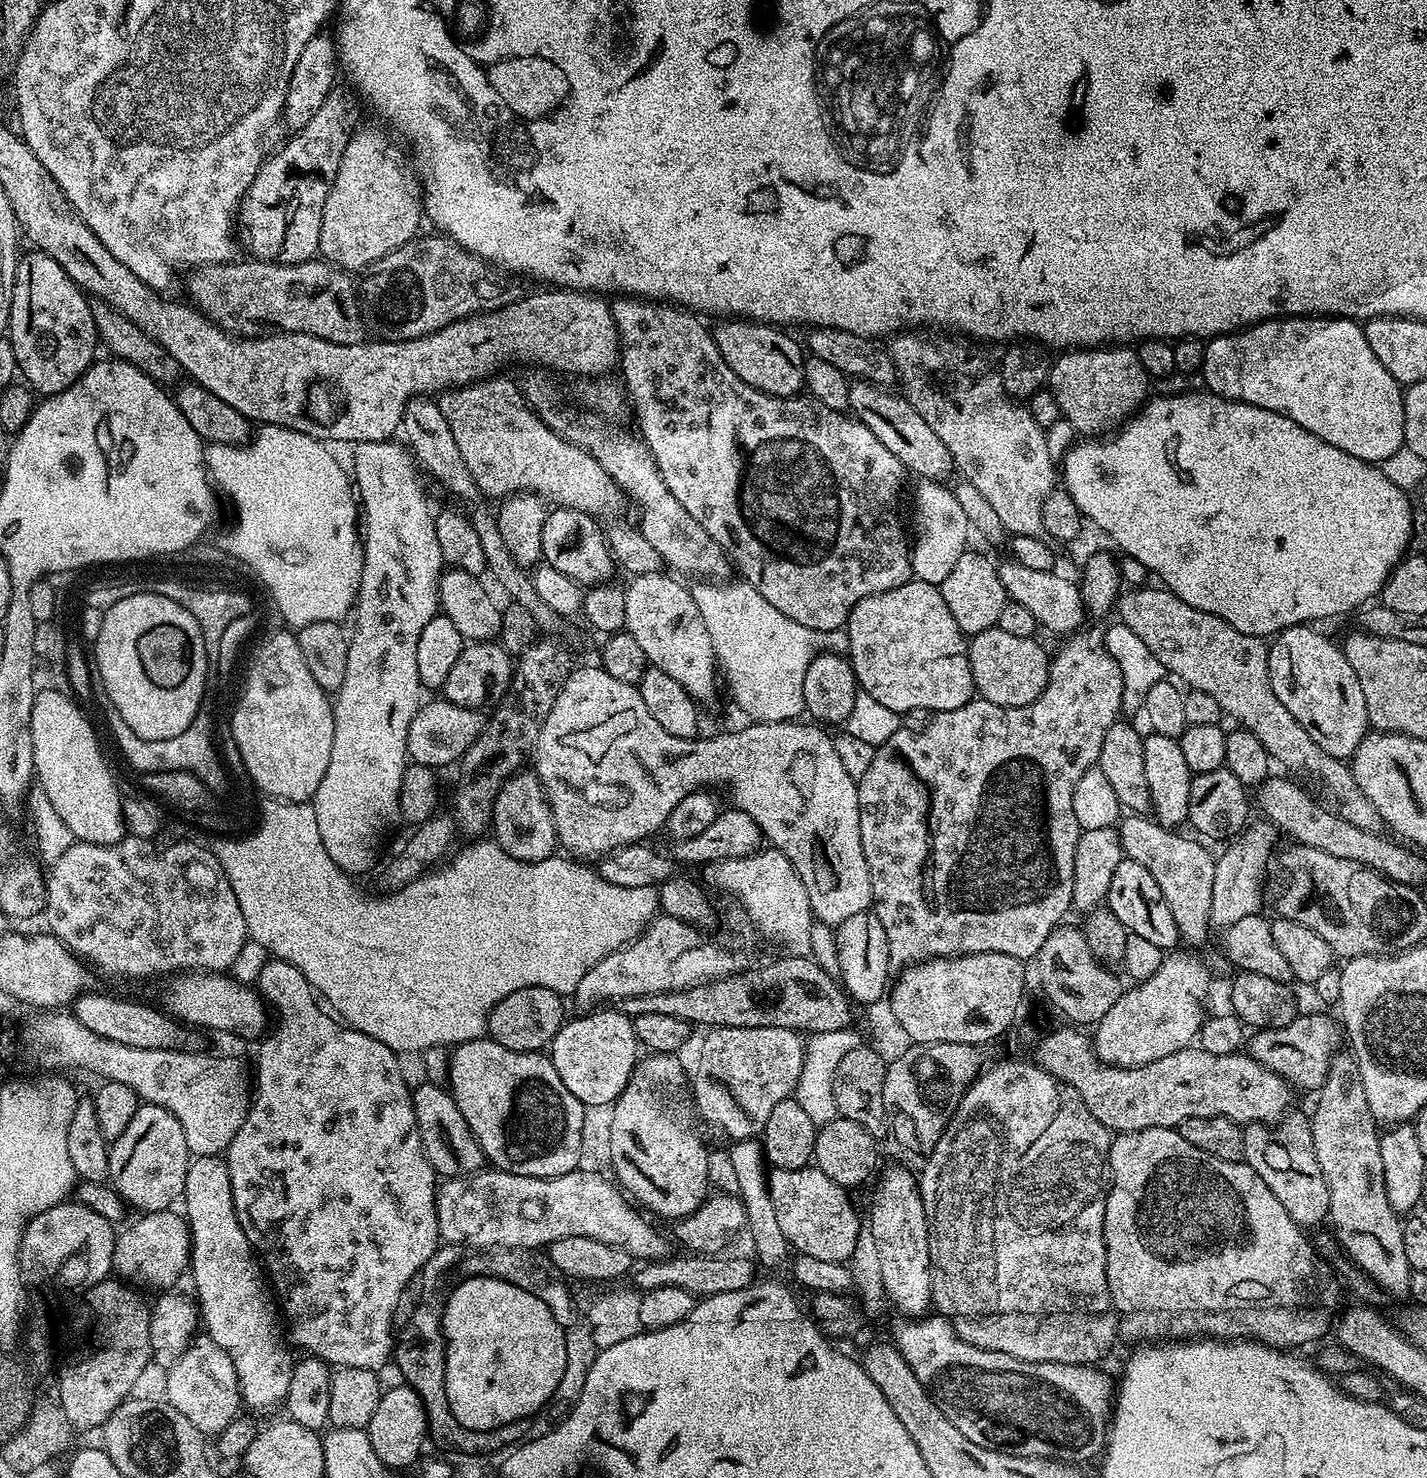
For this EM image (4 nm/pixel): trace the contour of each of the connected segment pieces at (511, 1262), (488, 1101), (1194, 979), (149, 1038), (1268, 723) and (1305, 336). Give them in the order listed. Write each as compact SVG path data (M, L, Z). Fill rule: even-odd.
M511 1249L497 1251L494 1255L496 1256L492 1260L491 1268L493 1275L508 1280L518 1285L520 1289L526 1289L541 1298L546 1306L550 1307L550 1312L557 1319L558 1326L563 1329L563 1337L566 1339L566 1370L550 1402L550 1408L553 1408L558 1416L563 1415L581 1396L586 1374L589 1373L590 1366L594 1364L600 1351L594 1342L592 1328L585 1322L581 1313L579 1316L578 1308L565 1285L567 1283L543 1253L535 1249Z
M490 1038L471 1040L465 1044L455 1045L451 1049L446 1084L458 1110L462 1110L462 1118L466 1118L470 1130L478 1138L480 1148L484 1151L489 1165L495 1166L501 1172L513 1172L519 1176L561 1176L581 1167L580 1147L584 1144L584 1112L586 1113L586 1108L585 1105L578 1102L578 1098L574 1098L574 1094L570 1094L570 1090L566 1090L566 1086L562 1086L562 1078L558 1078L558 1070L554 1070L552 1061L547 1055L540 1052L506 1050L506 1046L498 1046L498 1042L494 1042Z
M1180 951L1165 955L1162 966L1150 978L1133 983L1129 992L1121 991L1118 1002L1094 1025L1096 1053L1102 1062L1119 1068L1158 1062L1158 1058L1189 1047L1199 1037L1206 1019L1204 999L1210 975L1200 956Z
M88 990L77 997L71 1005L72 1015L110 1042L122 1042L122 1046L138 1046L138 1050L174 1050L175 1052L198 1052L205 1047L199 1031L179 1021L159 1007L151 1008L148 1004L139 1004L136 1000L123 1000L120 996L107 996L101 990ZM200 1035L200 1036L199 1036Z
M1163 586L1129 587L1121 591L1115 605L1119 623L1126 625L1142 642L1158 662L1162 662L1165 673L1175 678L1181 685L1194 690L1206 690L1212 698L1222 706L1225 717L1236 719L1235 723L1248 728L1266 746L1273 761L1280 764L1289 773L1305 772L1324 783L1324 792L1333 800L1335 811L1340 813L1346 822L1360 826L1362 830L1380 832L1382 821L1378 810L1374 810L1374 802L1358 790L1358 782L1354 782L1351 767L1345 761L1334 758L1302 730L1302 726L1278 702L1274 694L1274 686L1270 686L1270 670L1268 669L1269 645L1263 636L1241 634L1217 616L1206 614L1202 610L1194 610L1194 606L1186 606L1182 598L1168 591Z
M1281 316L1274 320L1264 320L1253 324L1250 328L1241 328L1238 332L1227 332L1224 336L1211 337L1204 345L1204 366L1202 369L1204 386L1207 391L1227 400L1246 402L1250 406L1262 406L1262 410L1274 410L1274 414L1282 414L1290 418L1290 422L1298 422L1302 430L1310 430L1322 438L1322 442L1330 442L1330 446L1338 446L1338 450L1346 450L1346 454L1354 454L1354 458L1365 460L1368 464L1379 465L1382 460L1404 447L1404 394L1402 385L1396 381L1378 362L1374 350L1370 350L1370 342L1366 342L1363 327L1357 321L1348 320L1344 316Z

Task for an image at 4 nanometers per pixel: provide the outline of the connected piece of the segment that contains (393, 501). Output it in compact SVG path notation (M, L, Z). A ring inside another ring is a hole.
M392 440L361 442L351 449L352 460L356 463L354 488L362 509L364 561L354 605L356 629L351 629L348 642L346 678L342 678L342 686L335 692L332 705L334 746L330 746L330 766L326 766L322 786L318 786L314 797L322 846L326 846L326 854L334 858L338 867L349 874L377 867L384 831L400 816L402 774L409 763L410 722L414 722L414 714L422 703L418 638L422 638L426 622L440 612L440 573L446 568L442 549L438 547L434 508L428 505L421 473L409 449L403 443L396 443Z

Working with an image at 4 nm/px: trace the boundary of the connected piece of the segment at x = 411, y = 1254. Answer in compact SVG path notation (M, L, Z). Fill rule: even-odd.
M270 958L262 966L254 984L261 997L274 1009L274 1027L259 1041L261 1044L260 1053L256 1056L256 1076L254 1072L254 1099L242 1126L234 1134L226 1149L234 1210L238 1214L238 1222L250 1242L253 1253L258 1257L270 1281L270 1287L282 1313L283 1323L286 1325L287 1339L295 1347L297 1344L302 1350L301 1353L316 1356L329 1366L361 1368L379 1373L380 1368L390 1364L390 1357L394 1352L392 1315L398 1304L398 1298L401 1297L406 1284L417 1279L416 1271L433 1259L442 1244L436 1213L438 1177L424 1153L418 1122L414 1118L412 1088L404 1077L403 1070L400 1069L401 1057L392 1052L390 1046L378 1042L378 1038L370 1038L370 1034L362 1034L349 1028L331 1011L323 1007L320 1009L316 1005L317 993L310 986L310 982L306 982L298 966L285 960Z

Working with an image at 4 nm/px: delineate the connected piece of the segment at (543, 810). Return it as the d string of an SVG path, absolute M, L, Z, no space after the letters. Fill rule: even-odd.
M521 770L510 777L498 790L492 807L491 835L518 862L542 862L557 855L558 841L548 796L540 785L535 771Z

